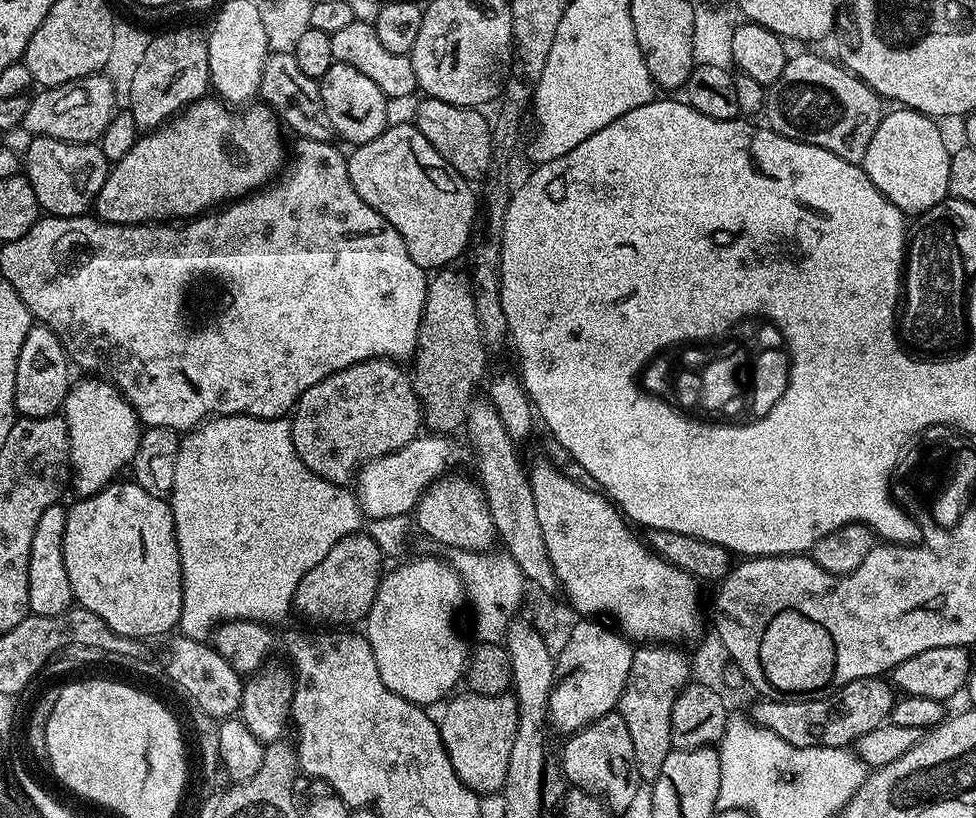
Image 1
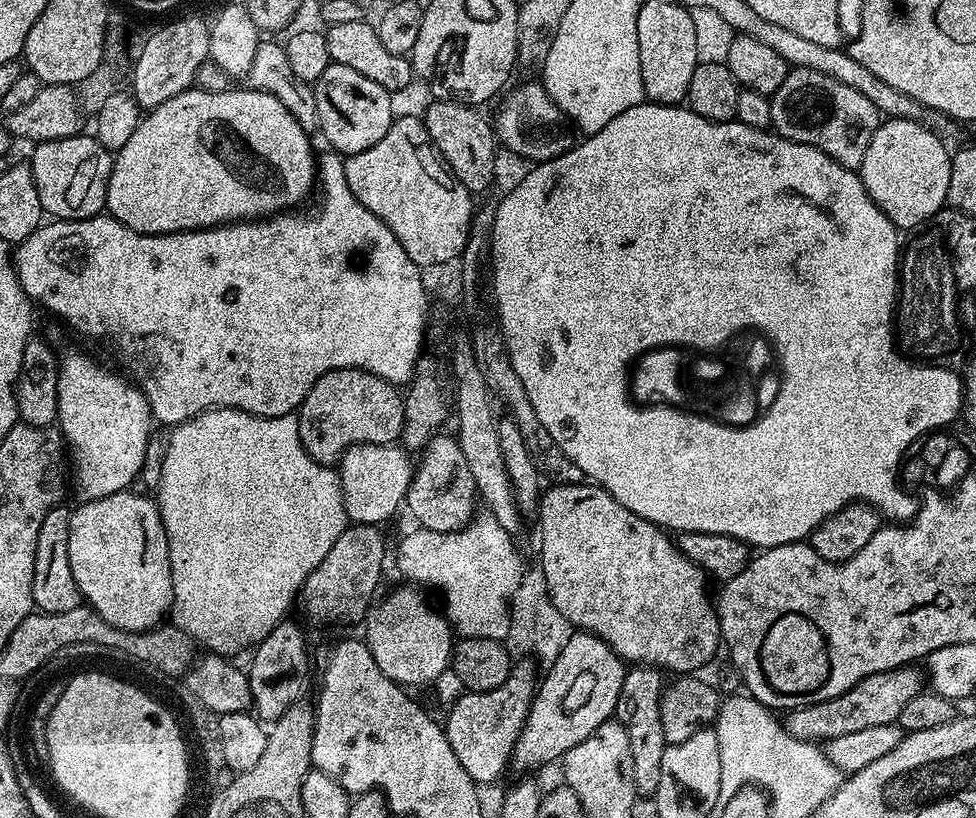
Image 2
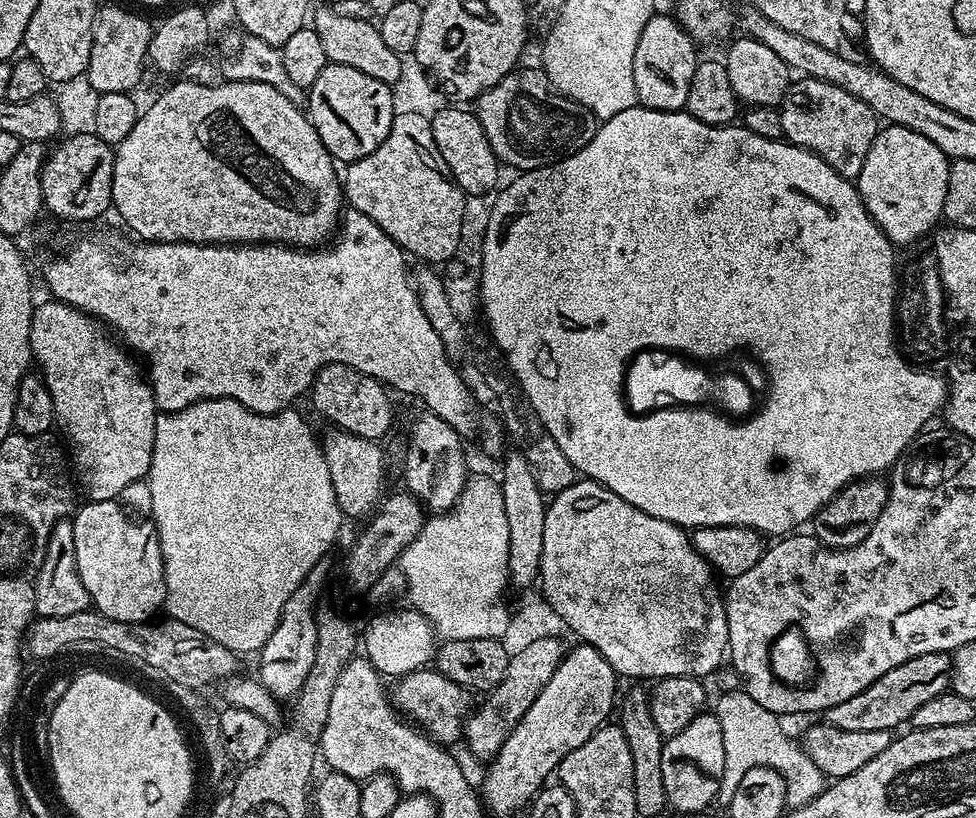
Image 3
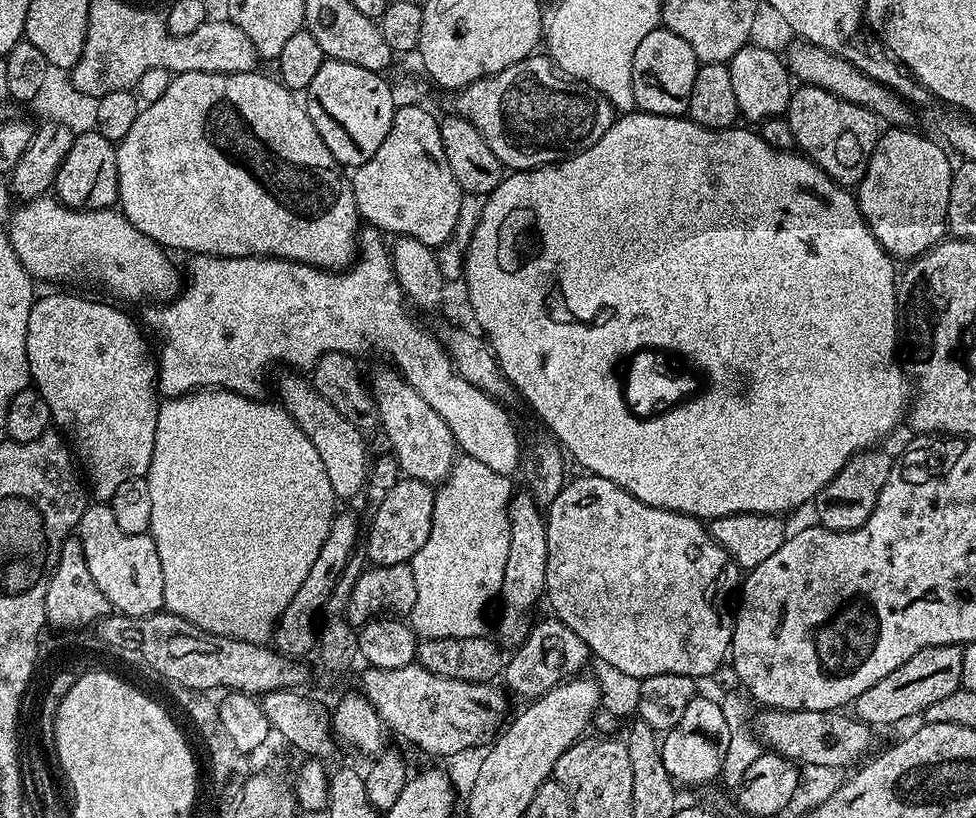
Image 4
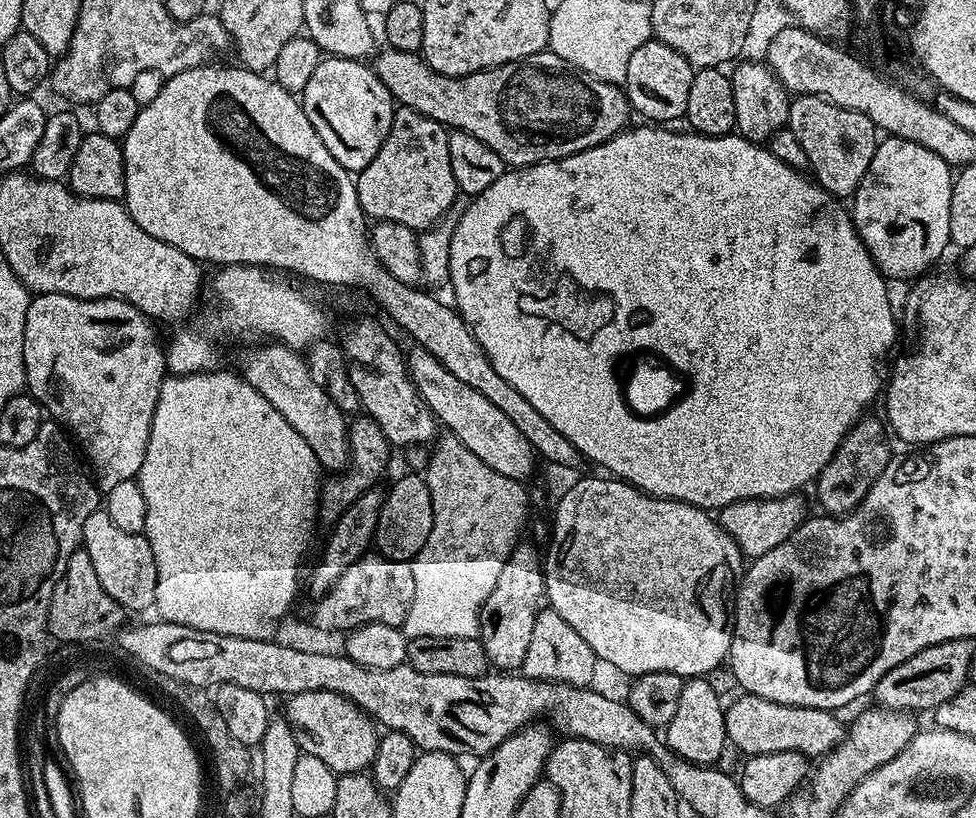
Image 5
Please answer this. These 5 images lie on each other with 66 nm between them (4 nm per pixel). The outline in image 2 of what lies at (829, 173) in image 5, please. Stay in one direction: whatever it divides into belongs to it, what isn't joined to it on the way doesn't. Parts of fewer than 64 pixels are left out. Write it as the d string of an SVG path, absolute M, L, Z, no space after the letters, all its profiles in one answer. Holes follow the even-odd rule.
M792 68L788 77L778 86L778 90L771 93L772 101L772 128L775 135L785 136L787 140L793 140L796 144L814 146L822 150L834 162L842 166L856 170L859 169L862 158L866 158L866 146L870 146L870 138L874 138L874 130L882 123L882 114L866 98L866 94L858 94L851 86L838 82L833 76L818 74L818 70L806 70L805 68Z

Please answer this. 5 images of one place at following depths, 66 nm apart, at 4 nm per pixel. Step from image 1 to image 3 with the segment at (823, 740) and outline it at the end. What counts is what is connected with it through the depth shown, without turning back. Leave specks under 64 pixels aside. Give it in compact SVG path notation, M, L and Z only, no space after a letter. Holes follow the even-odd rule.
M947 652L922 654L902 662L902 666L894 666L894 670L886 670L882 678L866 686L866 690L854 694L854 698L846 698L846 702L830 706L826 713L826 723L844 730L896 730L899 724L907 725L911 721L918 706L949 691L951 683L951 655Z

